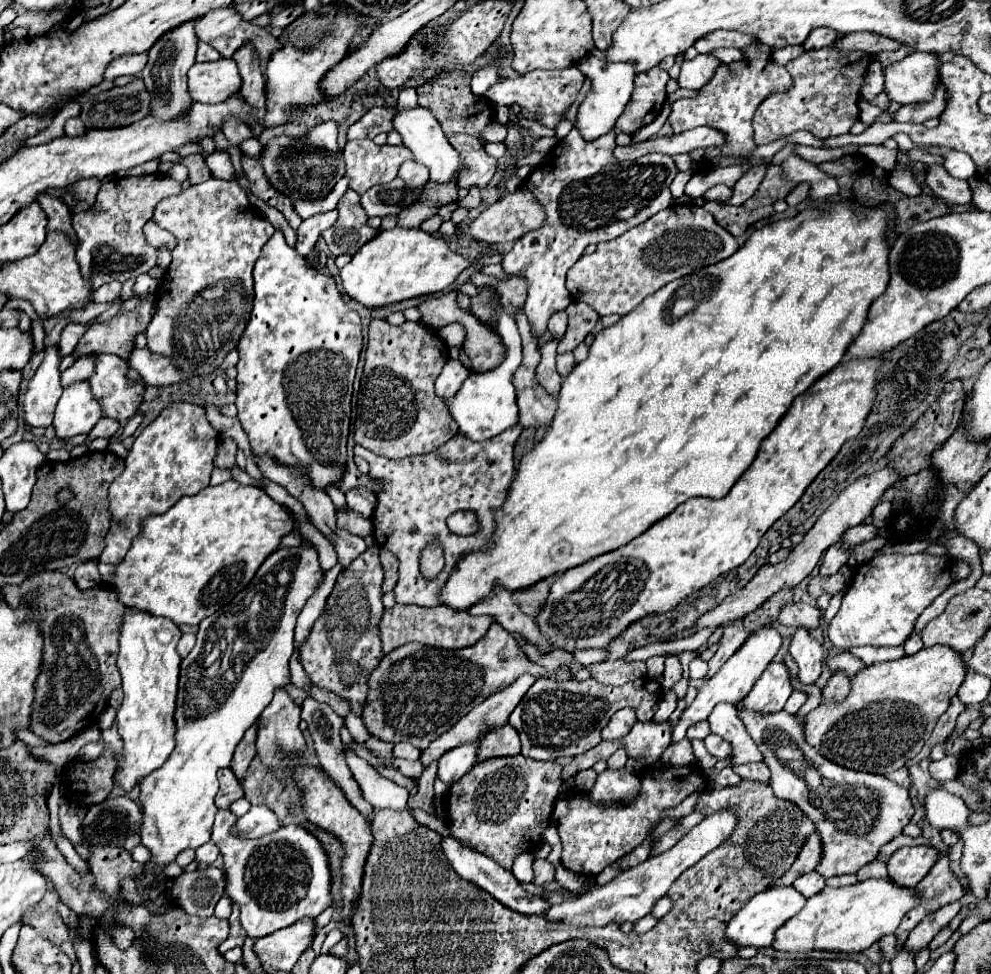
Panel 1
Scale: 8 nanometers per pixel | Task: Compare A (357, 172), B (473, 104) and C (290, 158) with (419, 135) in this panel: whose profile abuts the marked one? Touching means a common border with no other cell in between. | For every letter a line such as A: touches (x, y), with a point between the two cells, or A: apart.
A: touches (410, 150)
B: touches (435, 118)
C: apart

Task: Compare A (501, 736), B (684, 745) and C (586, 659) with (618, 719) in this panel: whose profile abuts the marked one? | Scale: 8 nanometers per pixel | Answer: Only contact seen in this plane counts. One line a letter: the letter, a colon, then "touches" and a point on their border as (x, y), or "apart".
A: apart
B: apart
C: apart

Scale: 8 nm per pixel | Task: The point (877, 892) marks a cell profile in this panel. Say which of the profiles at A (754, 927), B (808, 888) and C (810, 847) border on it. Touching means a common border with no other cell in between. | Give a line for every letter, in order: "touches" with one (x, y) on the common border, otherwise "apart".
A: touches (787, 921)
B: touches (817, 892)
C: apart

